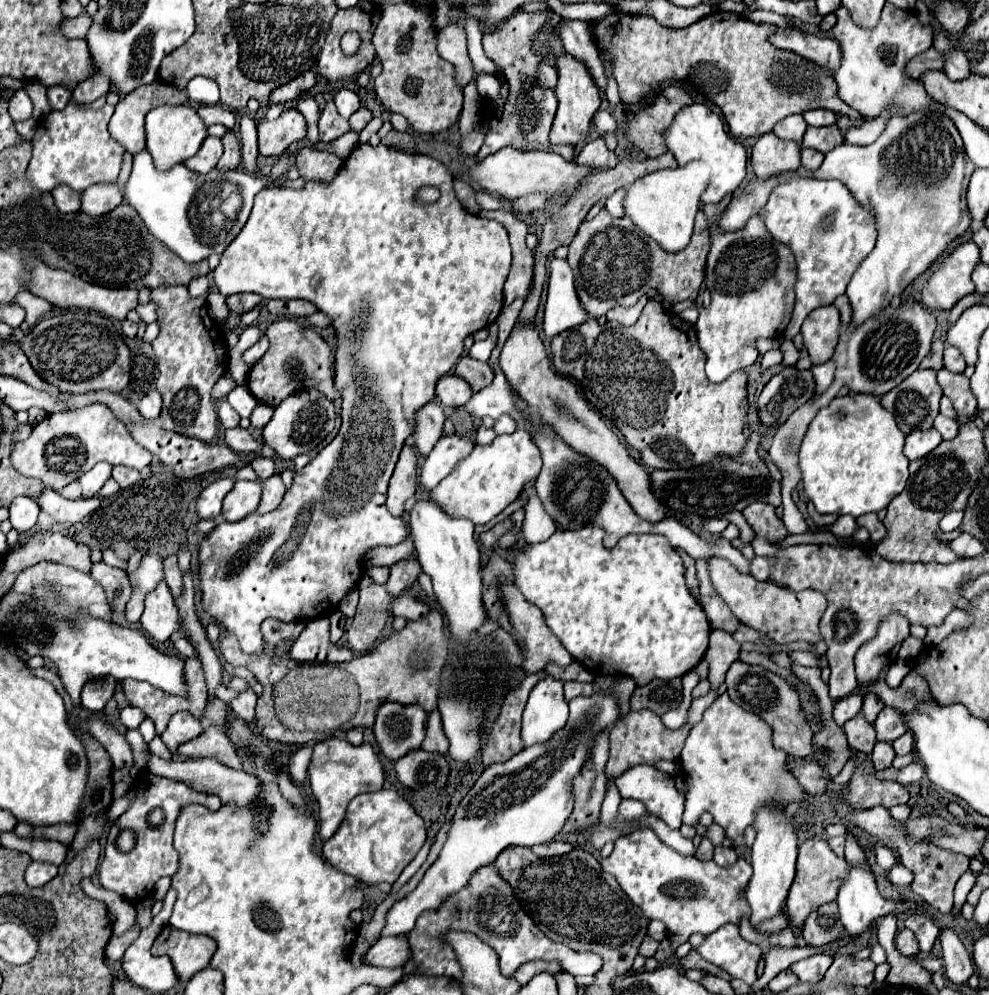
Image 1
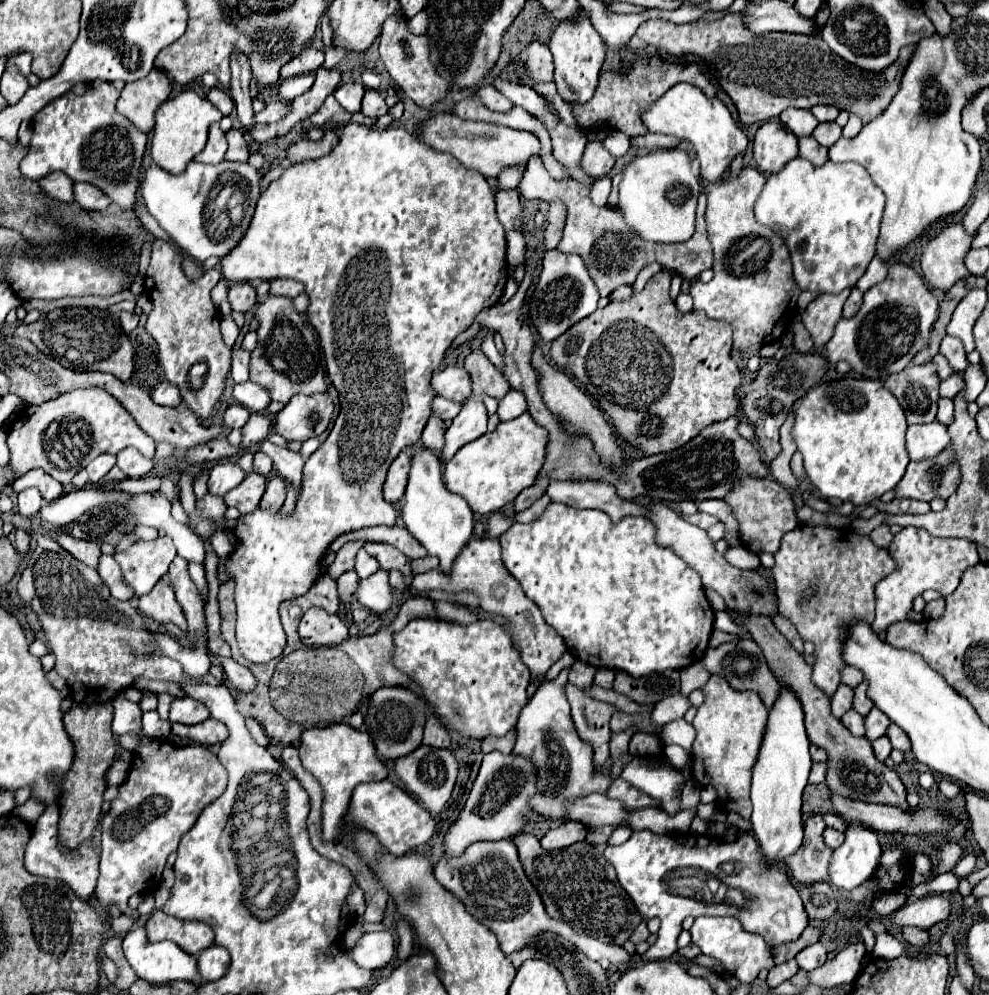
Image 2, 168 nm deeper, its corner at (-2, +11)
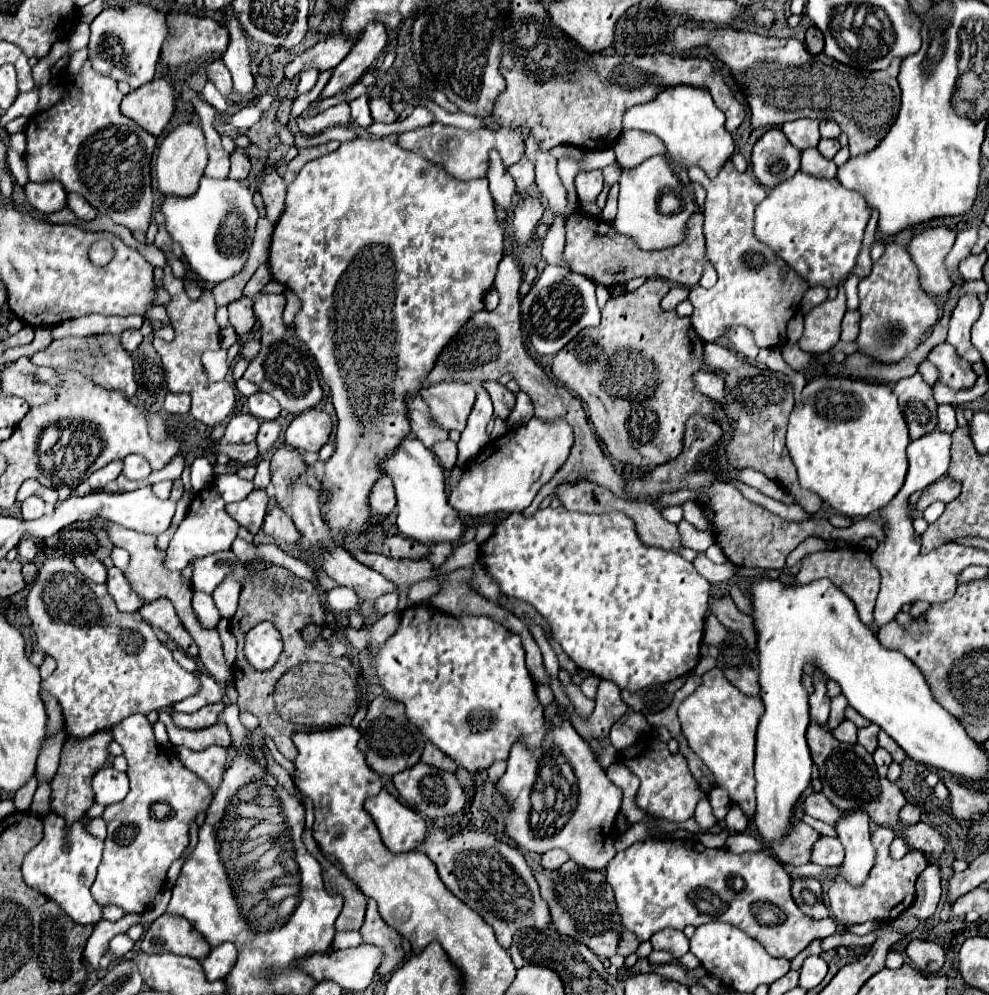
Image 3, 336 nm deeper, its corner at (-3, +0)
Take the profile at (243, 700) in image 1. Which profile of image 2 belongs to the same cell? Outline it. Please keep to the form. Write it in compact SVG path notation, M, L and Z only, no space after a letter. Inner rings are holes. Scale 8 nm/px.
M219 658L223 670L225 670L225 676L229 678L231 686L233 688L239 688L239 690L253 690L255 688L255 676L241 664L237 664L233 658Z

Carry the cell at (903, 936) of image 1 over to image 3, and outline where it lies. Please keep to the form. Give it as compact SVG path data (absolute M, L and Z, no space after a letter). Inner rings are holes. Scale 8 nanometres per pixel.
M912 939L906 947L906 955L924 973L940 971L942 965L944 965L944 949L938 943L932 943L932 941Z

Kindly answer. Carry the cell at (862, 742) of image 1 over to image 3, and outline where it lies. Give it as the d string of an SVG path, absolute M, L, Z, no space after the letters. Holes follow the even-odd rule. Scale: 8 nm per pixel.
M850 721L840 723L840 725L832 731L832 735L834 735L838 741L844 741L844 743L856 743L856 733L858 733L858 727L856 727L854 723L850 723Z

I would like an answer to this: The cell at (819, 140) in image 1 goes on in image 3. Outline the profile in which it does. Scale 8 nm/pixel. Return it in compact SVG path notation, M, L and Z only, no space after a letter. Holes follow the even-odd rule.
M820 139L818 143L818 151L826 157L826 159L832 159L840 149L840 143L836 139Z

